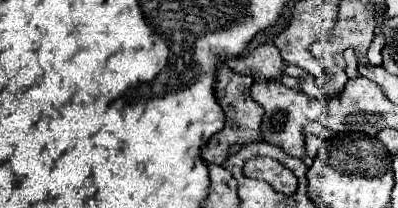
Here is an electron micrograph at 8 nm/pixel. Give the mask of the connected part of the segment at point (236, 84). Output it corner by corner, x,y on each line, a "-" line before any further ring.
219,65
217,67
217,81
215,81
215,97
217,97
217,103
221,105
223,113
225,113
225,127
215,133
203,147
201,147
201,157
209,163
215,163
215,165
223,165
223,161
229,157
229,151
227,147
233,145
233,143
239,143
239,145
249,145
253,141
259,141
261,137
261,131
259,127
262,125
263,109
251,99
249,95
249,87
253,83
253,77
249,75
241,75
241,73
235,73
231,71
227,65

